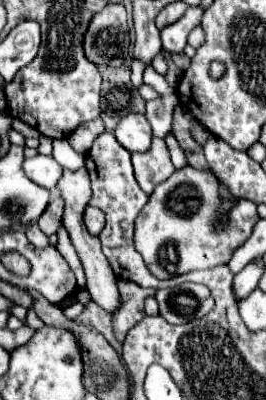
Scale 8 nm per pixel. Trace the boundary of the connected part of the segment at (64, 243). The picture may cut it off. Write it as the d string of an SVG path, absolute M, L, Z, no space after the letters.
M59 225L59 229L57 229L57 249L59 249L59 253L65 257L65 261L67 261L73 271L77 285L84 288L86 285L84 269L79 257L77 257L75 247L71 245L71 239L69 239L69 233L67 233L65 225Z

